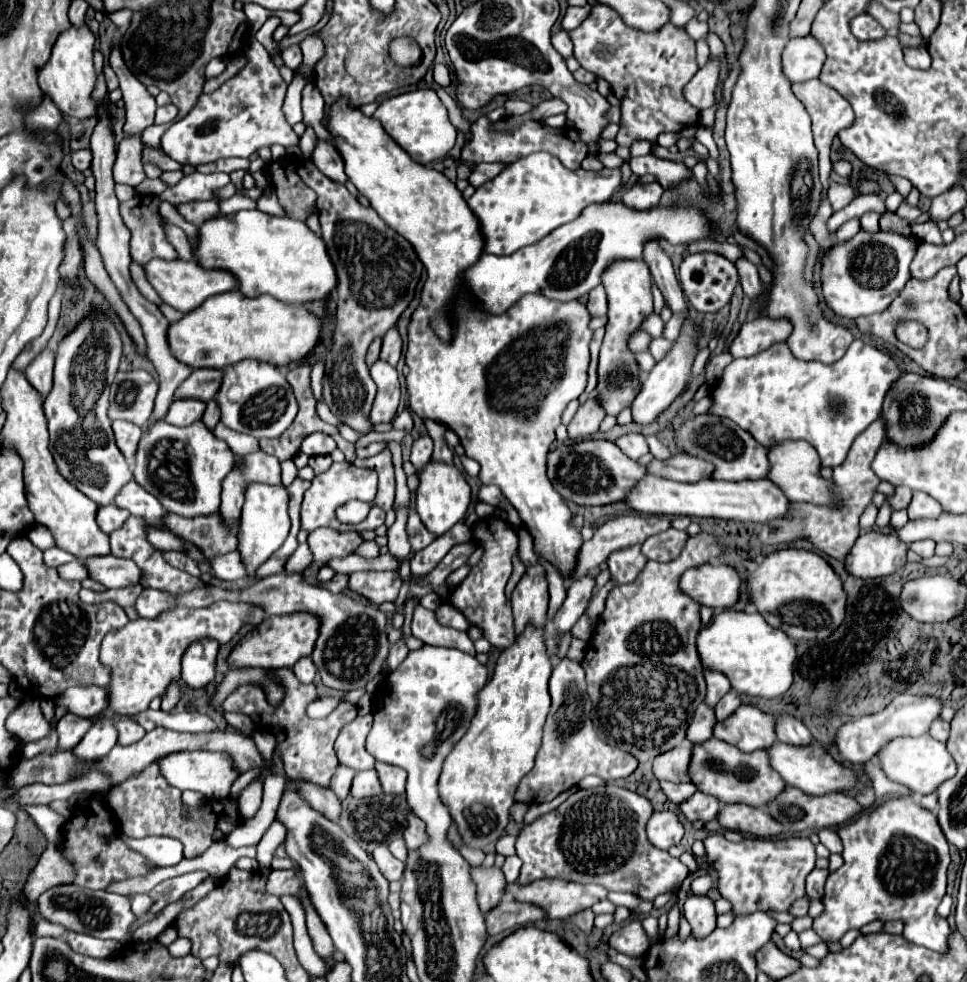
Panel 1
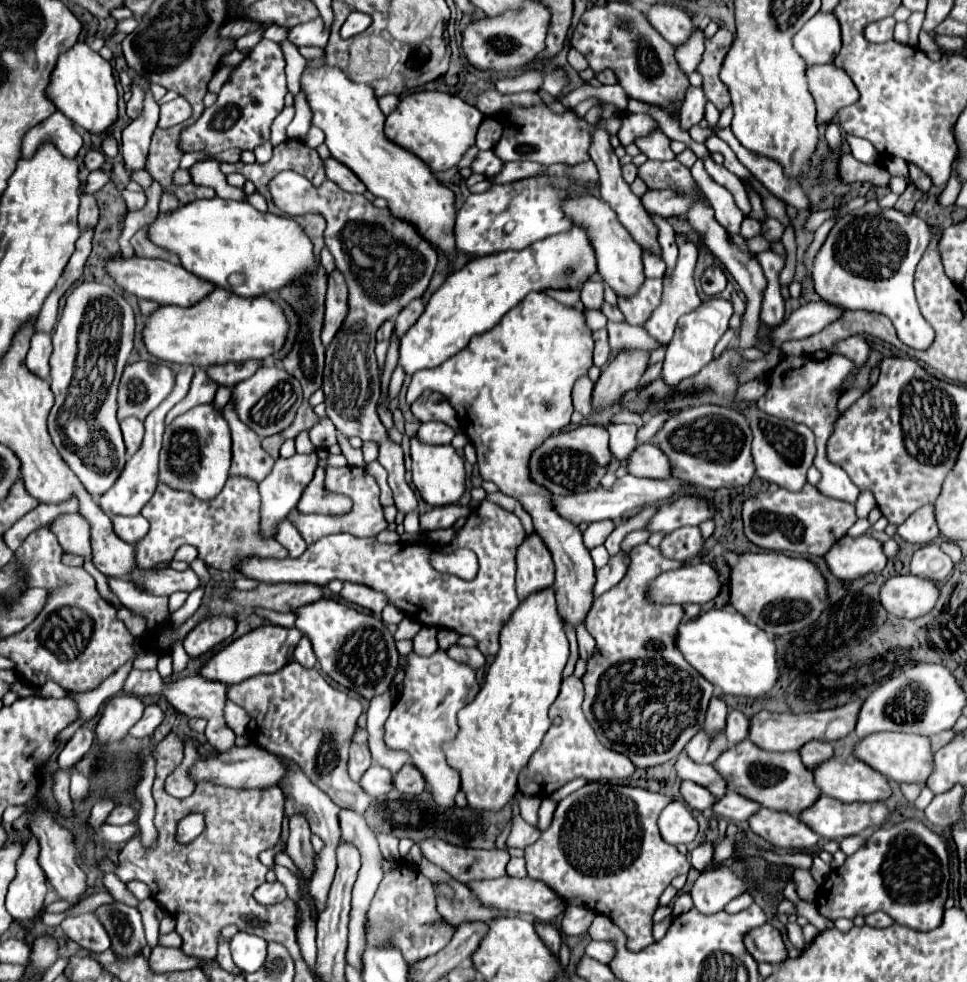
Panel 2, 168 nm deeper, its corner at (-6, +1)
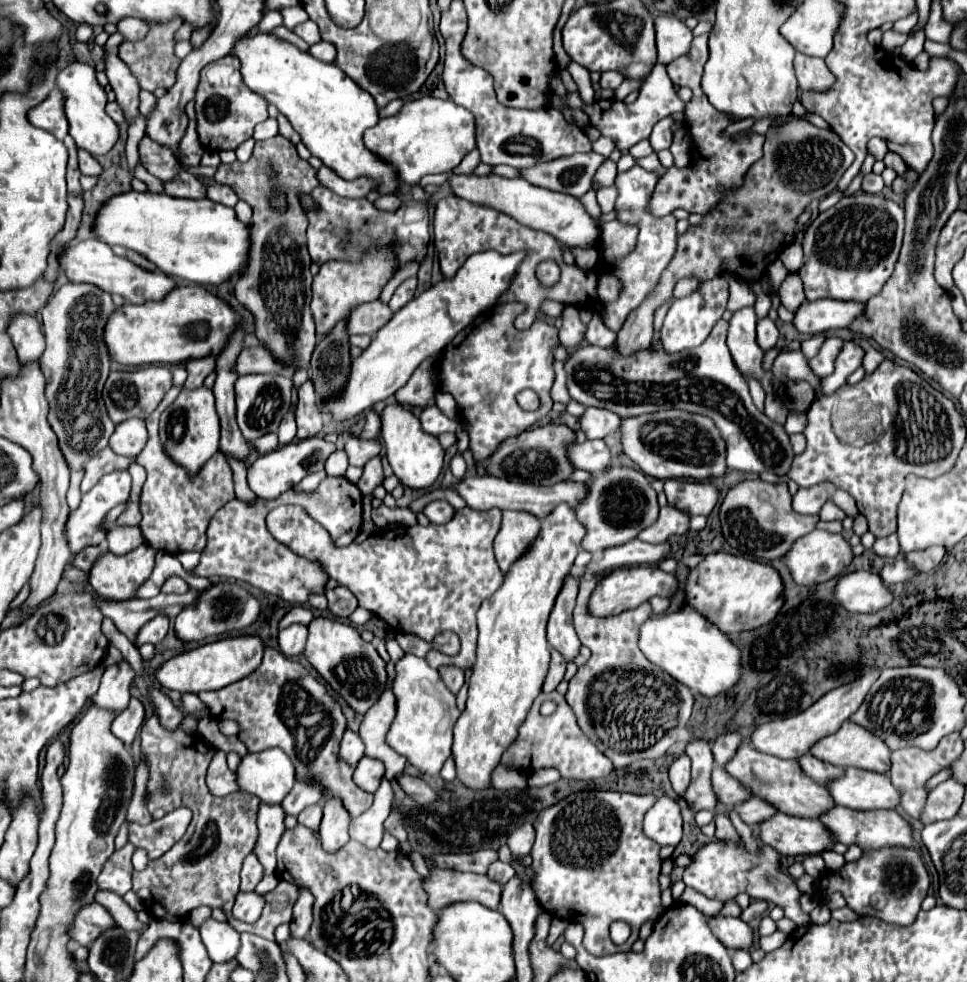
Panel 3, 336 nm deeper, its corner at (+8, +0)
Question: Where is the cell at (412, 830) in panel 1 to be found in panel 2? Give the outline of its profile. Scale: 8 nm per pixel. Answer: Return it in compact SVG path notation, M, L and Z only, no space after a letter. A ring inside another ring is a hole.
M441 838L421 840L419 848L429 862L447 870L461 884L501 878L505 876L505 866L509 862L507 850L463 848Z

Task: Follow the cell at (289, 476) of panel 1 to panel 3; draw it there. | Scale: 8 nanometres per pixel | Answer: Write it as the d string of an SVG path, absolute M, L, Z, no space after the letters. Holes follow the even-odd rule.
M289 409L279 425L279 445L291 443L297 435L297 425L295 425L295 409Z

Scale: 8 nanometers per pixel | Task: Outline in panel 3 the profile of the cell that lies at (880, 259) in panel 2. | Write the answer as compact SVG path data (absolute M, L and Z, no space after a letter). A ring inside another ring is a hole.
M855 193L851 197L843 197L831 209L821 211L805 231L801 243L805 263L799 277L803 281L807 301L823 297L869 301L881 293L885 281L893 273L893 265L901 249L903 227L903 209L883 195Z

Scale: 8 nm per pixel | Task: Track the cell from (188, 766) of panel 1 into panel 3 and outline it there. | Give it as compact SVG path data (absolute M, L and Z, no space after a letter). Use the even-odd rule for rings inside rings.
M281 749L249 753L241 759L237 783L241 791L253 793L265 803L281 803L295 783L295 767Z

